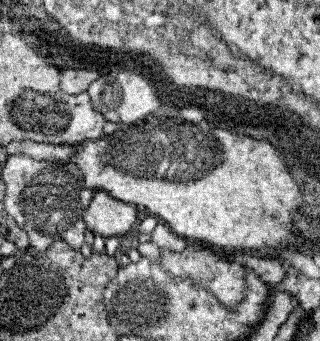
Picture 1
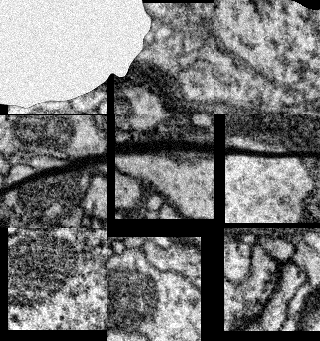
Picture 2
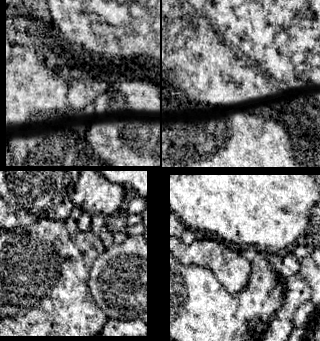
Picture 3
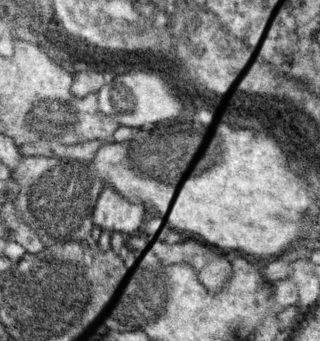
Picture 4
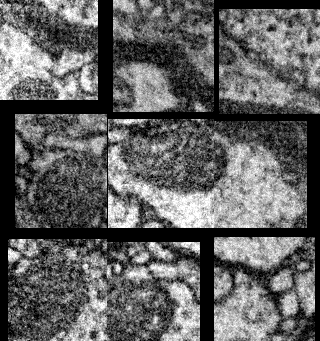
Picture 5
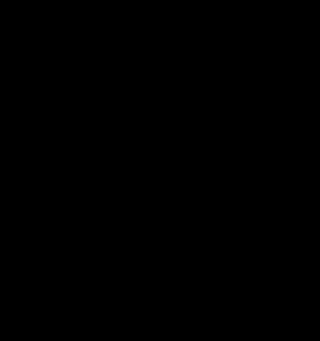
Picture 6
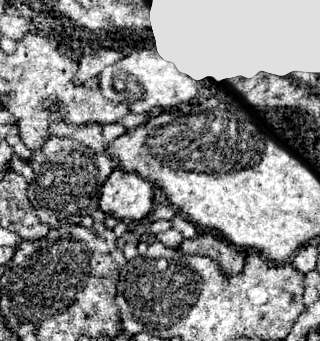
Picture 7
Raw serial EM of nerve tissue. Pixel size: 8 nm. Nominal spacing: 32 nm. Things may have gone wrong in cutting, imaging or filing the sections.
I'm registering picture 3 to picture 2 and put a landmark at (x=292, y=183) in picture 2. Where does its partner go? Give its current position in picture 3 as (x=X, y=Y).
(x=291, y=190)

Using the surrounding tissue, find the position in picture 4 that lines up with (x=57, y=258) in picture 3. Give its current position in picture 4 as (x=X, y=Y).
(x=84, y=282)

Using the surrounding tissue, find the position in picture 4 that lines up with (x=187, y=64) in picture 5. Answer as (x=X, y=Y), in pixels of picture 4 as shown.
(x=189, y=70)

